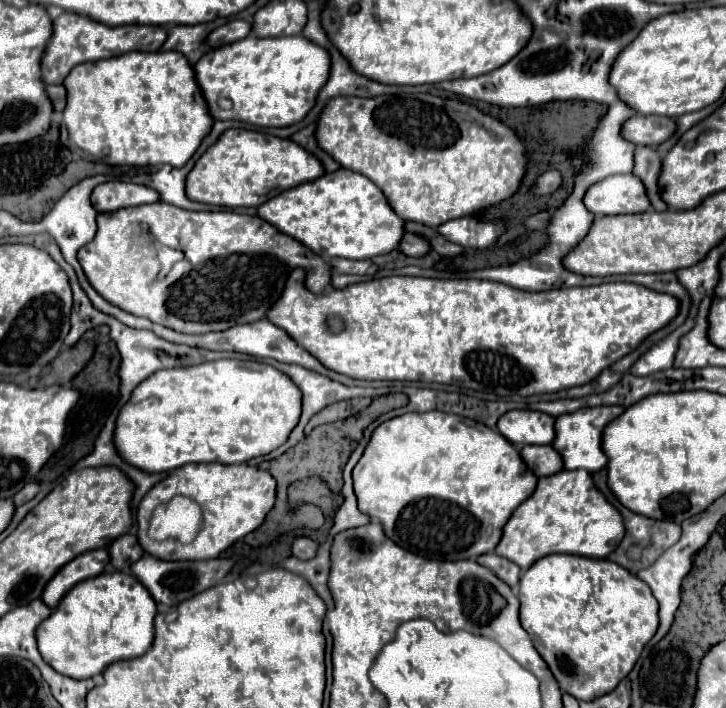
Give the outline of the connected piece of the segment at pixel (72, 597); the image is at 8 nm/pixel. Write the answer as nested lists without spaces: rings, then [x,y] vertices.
[[[103,572],[83,580],[65,594],[61,604],[37,628],[43,660],[63,676],[91,678],[109,664],[145,654],[153,644],[153,618],[157,604],[143,584],[127,572]]]

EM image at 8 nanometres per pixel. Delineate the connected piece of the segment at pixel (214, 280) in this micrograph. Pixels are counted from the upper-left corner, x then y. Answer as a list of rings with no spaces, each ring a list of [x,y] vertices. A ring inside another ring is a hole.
[[[155,202],[123,208],[113,214],[99,214],[97,226],[93,242],[77,254],[91,286],[121,310],[145,316],[183,334],[207,334],[265,318],[295,268],[305,268],[305,282],[311,292],[317,294],[331,286],[333,268],[325,258],[259,216],[225,210],[191,212],[167,202]],[[141,224],[149,226],[151,238],[179,248],[185,260],[191,262],[191,270],[173,284],[157,284],[161,266]]]

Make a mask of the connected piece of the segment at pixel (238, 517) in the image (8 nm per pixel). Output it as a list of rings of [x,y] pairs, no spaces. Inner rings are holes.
[[[187,464],[183,468],[173,470],[155,484],[147,496],[141,500],[137,508],[137,538],[141,546],[161,558],[161,560],[207,560],[217,558],[225,548],[229,548],[239,538],[253,532],[269,514],[275,504],[275,478],[267,470],[259,470],[257,466],[249,464]],[[173,496],[185,496],[199,504],[203,512],[203,524],[199,534],[189,542],[181,544],[177,540],[163,540],[155,542],[149,538],[149,518],[159,504],[169,502]]]

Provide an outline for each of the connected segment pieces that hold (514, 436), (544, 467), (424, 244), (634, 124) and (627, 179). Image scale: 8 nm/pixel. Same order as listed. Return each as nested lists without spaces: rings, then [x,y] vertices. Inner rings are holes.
[[[511,410],[499,418],[497,428],[513,444],[551,444],[555,438],[555,418],[535,410]]]
[[[523,446],[521,456],[537,476],[551,476],[563,470],[563,458],[551,446]]]
[[[407,232],[407,234],[401,238],[399,248],[401,248],[401,252],[407,254],[407,256],[425,256],[425,254],[431,250],[431,244],[429,244],[429,240],[427,240],[425,236]]]
[[[633,116],[625,122],[625,138],[633,140],[639,146],[659,146],[671,138],[677,130],[675,118],[667,116]]]
[[[617,174],[597,182],[585,194],[585,206],[595,216],[635,214],[651,208],[645,184],[635,174]]]

